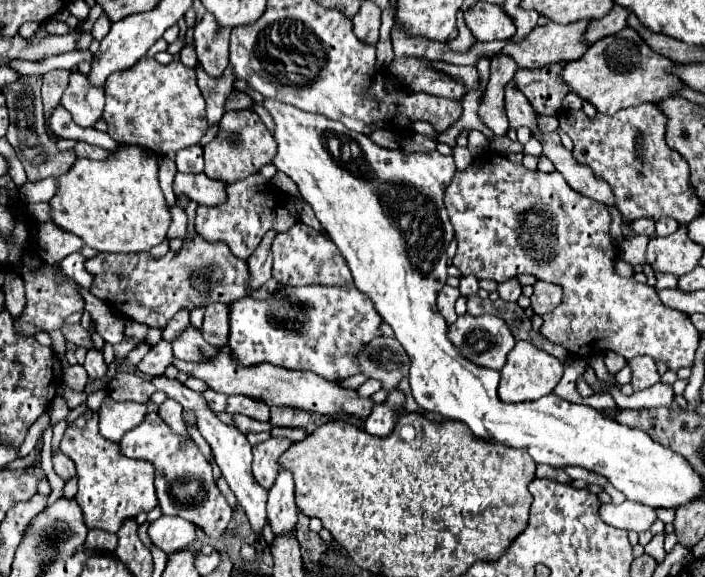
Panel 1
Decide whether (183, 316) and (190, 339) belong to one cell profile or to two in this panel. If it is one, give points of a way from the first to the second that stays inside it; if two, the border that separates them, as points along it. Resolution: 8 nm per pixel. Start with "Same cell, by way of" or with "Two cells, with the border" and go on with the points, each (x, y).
Two cells, with the border (172, 343), (174, 342), (174, 339), (177, 339), (190, 325)

